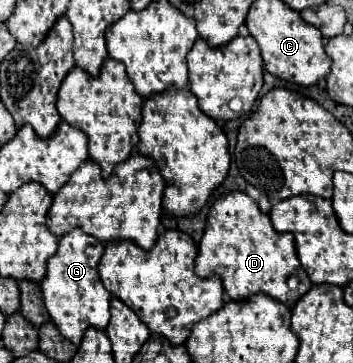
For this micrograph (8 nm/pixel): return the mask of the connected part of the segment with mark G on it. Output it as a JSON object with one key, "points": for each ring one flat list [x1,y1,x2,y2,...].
{"points":[[79,227,65,233,59,239,57,253,47,261,47,275,41,281,41,293,51,321,59,327,61,335,71,343,79,345,87,327,105,329,109,321,109,301,111,293,103,287,97,273,99,259,103,255,103,243,97,237,83,233]]}

